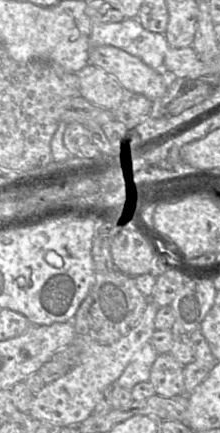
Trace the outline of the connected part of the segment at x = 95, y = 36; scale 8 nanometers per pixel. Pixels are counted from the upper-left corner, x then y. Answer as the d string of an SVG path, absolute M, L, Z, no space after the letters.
M136 18L119 23L92 21L90 46L119 48L157 71L164 71L164 57L170 48L164 34L146 30Z

